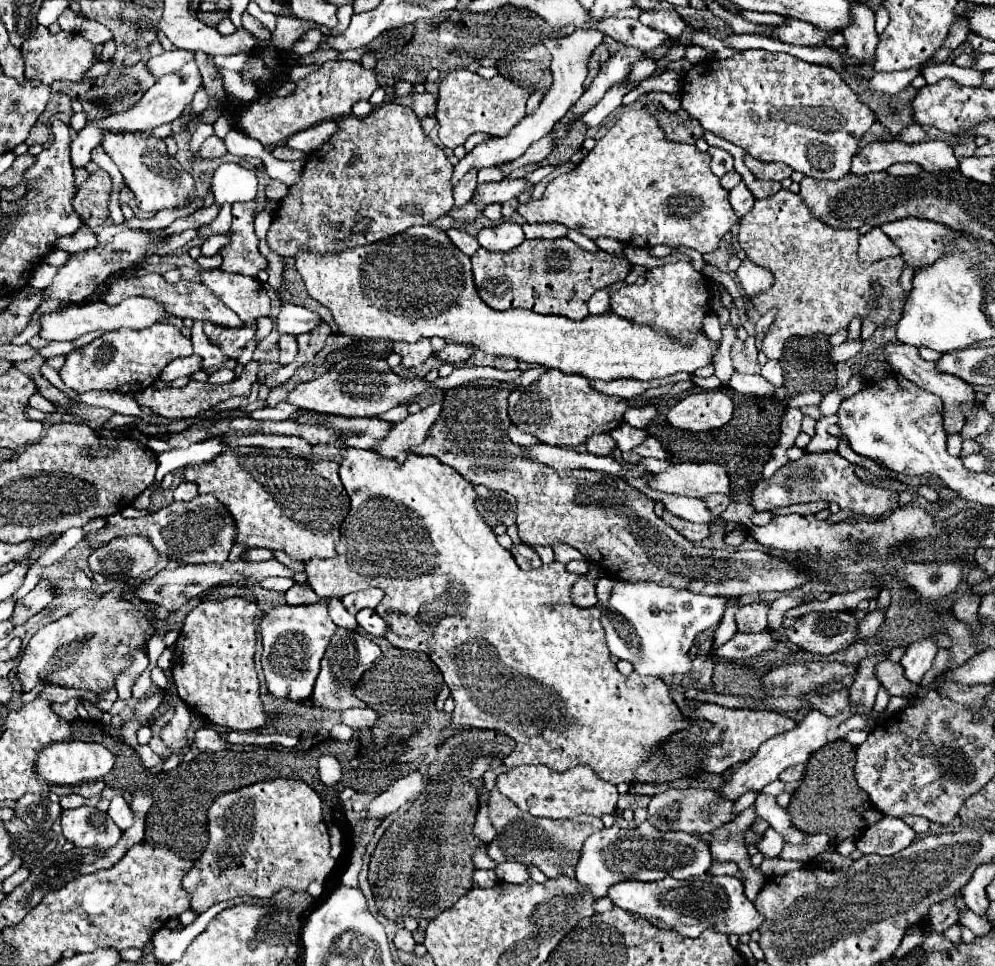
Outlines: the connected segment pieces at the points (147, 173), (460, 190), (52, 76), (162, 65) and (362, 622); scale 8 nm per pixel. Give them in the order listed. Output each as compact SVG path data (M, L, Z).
M136 132L136 134L106 134L104 142L102 142L106 154L112 158L112 162L120 168L126 184L130 186L130 190L136 194L136 204L142 212L158 212L164 208L182 208L188 206L194 200L194 178L190 172L186 172L180 162L170 156L164 148L164 142L160 138L150 136L150 132Z
M470 170L456 186L454 186L454 204L456 206L464 206L472 194L474 194L474 188L476 188L476 170Z
M38 26L36 32L22 44L22 58L26 64L26 76L34 80L34 84L52 84L54 80L72 80L78 82L86 76L88 68L92 66L94 46L82 38L78 32L58 32L50 34L46 26Z
M172 50L172 52L164 52L160 56L152 56L146 62L146 68L150 70L150 74L160 80L166 74L178 72L186 62L190 62L194 58L192 52L188 50Z
M366 608L366 610L360 610L356 614L356 620L358 620L358 626L362 626L362 630L370 636L380 636L384 638L384 632L388 632L388 626L384 624L384 618L378 616L372 608Z

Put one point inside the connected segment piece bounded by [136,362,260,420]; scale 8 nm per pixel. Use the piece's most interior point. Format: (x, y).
(175, 403)

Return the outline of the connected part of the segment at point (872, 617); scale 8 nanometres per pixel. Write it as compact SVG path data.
M874 610L874 612L870 612L870 614L866 614L864 616L864 620L860 622L860 626L858 626L858 632L860 632L860 642L864 642L866 638L870 638L870 636L874 636L876 634L876 630L882 626L882 622L886 620L886 610Z

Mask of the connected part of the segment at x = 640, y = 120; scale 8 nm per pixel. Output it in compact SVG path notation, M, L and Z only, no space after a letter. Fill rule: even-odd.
M644 108L628 110L618 116L616 124L602 136L594 150L568 174L558 176L550 182L544 194L536 200L518 204L516 212L528 222L560 222L570 230L576 230L590 240L614 238L624 246L632 248L654 248L654 246L690 246L702 254L718 248L720 238L730 232L738 222L730 202L728 190L722 188L720 178L710 170L710 154L700 152L694 144L670 142L656 116Z

